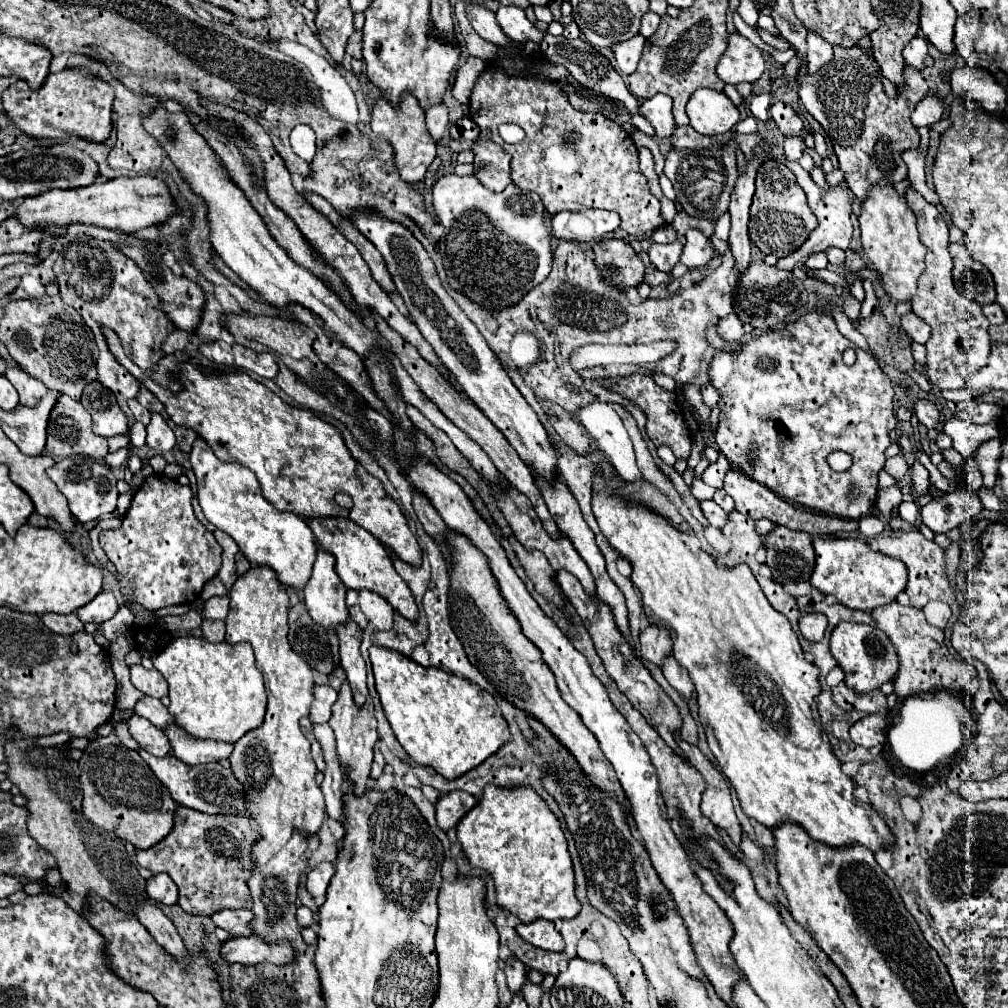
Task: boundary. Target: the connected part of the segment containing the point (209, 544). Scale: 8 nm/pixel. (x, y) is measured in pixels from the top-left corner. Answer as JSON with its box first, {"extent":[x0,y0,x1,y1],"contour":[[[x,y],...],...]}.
{"extent":[98,474,222,610],"contour":[[[150,474],[144,478],[132,496],[120,528],[100,532],[98,540],[108,560],[116,566],[124,604],[140,604],[146,610],[194,602],[204,584],[222,566],[220,544],[192,512],[190,486],[182,486],[166,474]]]}

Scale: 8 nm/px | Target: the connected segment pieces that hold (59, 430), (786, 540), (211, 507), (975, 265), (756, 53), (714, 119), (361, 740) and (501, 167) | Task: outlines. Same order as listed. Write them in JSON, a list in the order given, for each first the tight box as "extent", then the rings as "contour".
[{"extent":[46,394,108,460],"contour":[[[62,394],[58,404],[54,406],[50,420],[48,420],[48,440],[46,440],[46,454],[52,458],[66,458],[72,454],[84,454],[94,460],[102,460],[108,454],[108,440],[102,436],[96,436],[92,432],[92,418],[84,410],[84,406],[70,396]]]},{"extent":[764,526,814,584],"contour":[[[776,526],[764,538],[766,566],[772,570],[772,580],[778,584],[810,580],[814,572],[812,536],[794,532],[786,526]]]},{"extent":[190,438,316,590],"contour":[[[198,438],[192,444],[190,464],[198,480],[198,502],[206,520],[232,536],[240,552],[252,564],[266,564],[274,568],[284,586],[296,586],[302,590],[312,574],[312,564],[316,560],[316,538],[306,520],[290,512],[278,512],[262,496],[256,476],[240,464],[226,464],[218,460],[204,438]]]},{"extent":[950,244,996,306],"contour":[[[950,244],[950,256],[954,260],[952,278],[954,286],[966,298],[978,302],[980,306],[996,300],[996,290],[992,282],[992,274],[988,268],[974,260],[970,250],[964,244]]]},{"extent":[716,32,766,84],"contour":[[[734,32],[728,38],[728,48],[716,64],[716,74],[726,84],[756,82],[766,70],[762,52],[742,34]]]},{"extent":[686,88,738,136],"contour":[[[708,88],[696,90],[686,106],[690,126],[704,136],[718,136],[732,130],[738,124],[738,108],[724,92]]]},{"extent":[328,682,378,796],"contour":[[[348,682],[342,684],[340,692],[338,692],[338,700],[332,706],[332,718],[328,722],[336,734],[336,748],[338,748],[338,756],[344,768],[344,776],[354,782],[354,790],[360,796],[366,790],[366,780],[370,776],[370,764],[372,764],[372,754],[374,754],[374,744],[378,740],[378,732],[376,732],[376,718],[374,718],[374,706],[372,706],[372,698],[368,696],[366,706],[354,706],[354,698],[350,694],[350,686]]]},{"extent":[472,138,510,192],"contour":[[[478,138],[472,146],[474,176],[492,192],[502,192],[510,182],[510,154],[502,146]]]}]

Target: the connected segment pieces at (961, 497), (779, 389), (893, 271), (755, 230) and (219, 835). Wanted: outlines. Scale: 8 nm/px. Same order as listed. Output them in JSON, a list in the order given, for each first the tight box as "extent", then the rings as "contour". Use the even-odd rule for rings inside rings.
[{"extent":[920,488,982,534],"contour":[[[960,488],[952,494],[930,500],[926,506],[920,508],[920,518],[932,532],[946,534],[954,526],[979,514],[982,509],[979,498],[972,498],[966,490]]]},{"extent":[710,310,896,518],"contour":[[[812,310],[804,316],[800,316],[796,322],[788,324],[784,330],[772,330],[768,334],[762,334],[762,336],[756,336],[752,338],[750,342],[744,342],[740,344],[738,350],[720,350],[714,354],[712,362],[710,362],[710,382],[712,386],[718,390],[720,394],[720,400],[718,400],[718,408],[720,408],[720,424],[718,424],[718,430],[714,434],[716,438],[716,444],[718,444],[718,450],[730,460],[730,464],[734,468],[740,468],[746,476],[750,476],[752,480],[764,484],[766,488],[770,488],[774,494],[778,494],[780,498],[788,498],[790,502],[798,504],[798,506],[804,506],[808,510],[816,510],[820,514],[826,514],[826,516],[838,516],[838,518],[862,518],[866,514],[872,512],[874,508],[874,498],[876,498],[876,492],[878,492],[878,472],[884,468],[884,452],[886,448],[892,444],[890,438],[888,438],[888,432],[890,428],[896,428],[896,416],[894,416],[894,388],[892,388],[892,382],[888,380],[888,376],[880,370],[878,362],[866,354],[862,348],[858,348],[854,342],[850,342],[846,336],[840,334],[840,330],[836,328],[836,322],[832,318],[830,312],[826,310]],[[846,348],[854,348],[856,350],[856,362],[852,366],[846,366],[842,362],[842,352]],[[834,450],[844,450],[852,456],[852,466],[846,470],[846,472],[834,472],[828,462],[826,462],[826,456]],[[852,488],[858,488],[860,494],[856,500],[850,498],[850,492]]]},{"extent":[858,182,924,302],"contour":[[[878,182],[870,186],[862,212],[858,214],[860,240],[870,264],[882,274],[882,286],[896,302],[910,300],[916,292],[918,276],[924,272],[924,246],[916,230],[916,216],[906,206],[906,198],[894,190],[892,182]]]},{"extent":[750,162,818,258],"contour":[[[764,162],[756,174],[756,194],[750,208],[750,240],[762,254],[776,254],[784,258],[806,242],[818,220],[806,202],[804,190],[798,186],[794,174],[780,162]]]},{"extent":[136,806,258,916],"contour":[[[178,806],[174,830],[150,850],[136,850],[138,864],[152,874],[166,872],[180,890],[178,904],[188,914],[210,916],[224,908],[250,908],[250,890],[246,878],[254,870],[250,850],[258,838],[258,826],[242,816],[208,816],[192,808]]]}]

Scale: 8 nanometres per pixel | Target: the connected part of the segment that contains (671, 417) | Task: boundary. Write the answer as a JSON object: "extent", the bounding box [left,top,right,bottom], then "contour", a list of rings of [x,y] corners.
{"extent":[602,374,692,460],"contour":[[[630,374],[624,378],[606,378],[606,382],[602,382],[602,386],[610,386],[610,390],[622,394],[626,400],[630,400],[634,406],[638,406],[646,414],[646,434],[654,442],[656,448],[666,444],[672,448],[676,458],[688,460],[690,450],[692,450],[692,438],[690,438],[690,430],[686,428],[676,392],[668,392],[668,390],[656,386],[654,380],[646,374]]]}

